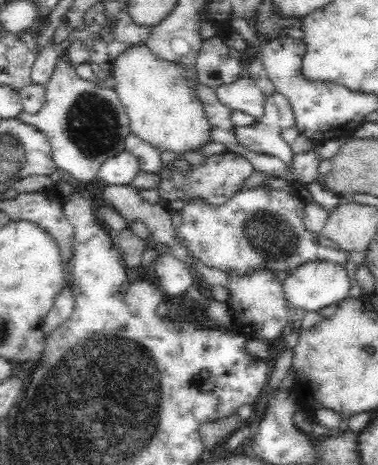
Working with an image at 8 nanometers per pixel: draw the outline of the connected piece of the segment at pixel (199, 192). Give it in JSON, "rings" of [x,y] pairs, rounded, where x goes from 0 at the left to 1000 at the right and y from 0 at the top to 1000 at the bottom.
{"rings":[[[598,325],[587,331],[566,331],[542,340],[542,351],[529,357],[503,355],[497,370],[458,370],[450,348],[431,357],[434,366],[418,370],[423,396],[410,404],[418,422],[434,432],[455,432],[468,426],[495,434],[500,428],[537,428],[553,443],[582,443],[598,430],[608,430],[619,417],[638,409],[646,389],[675,368],[659,342],[624,329]]]}

